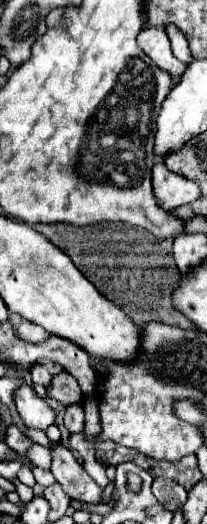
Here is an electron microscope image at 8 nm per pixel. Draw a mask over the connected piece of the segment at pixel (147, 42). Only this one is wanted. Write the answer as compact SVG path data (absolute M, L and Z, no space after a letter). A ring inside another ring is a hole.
M151 26L151 28L145 28L139 36L139 48L161 68L161 70L167 70L173 74L173 82L177 84L179 76L183 74L185 70L185 64L179 62L173 52L171 52L171 44L169 44L169 38L165 34L165 28L161 26Z

